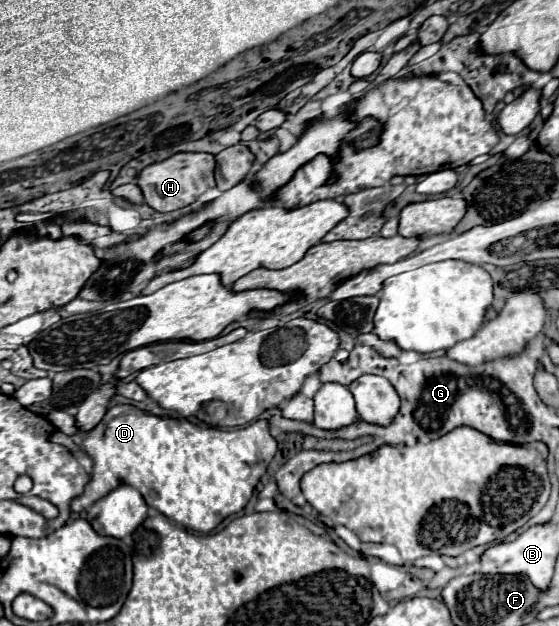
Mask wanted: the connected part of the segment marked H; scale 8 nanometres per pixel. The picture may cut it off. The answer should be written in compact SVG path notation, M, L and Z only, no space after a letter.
M176 153L166 161L148 165L138 175L138 185L144 193L146 205L150 205L154 211L160 211L160 213L176 211L176 209L188 207L204 191L208 191L216 185L214 167L216 167L216 159L210 153Z

